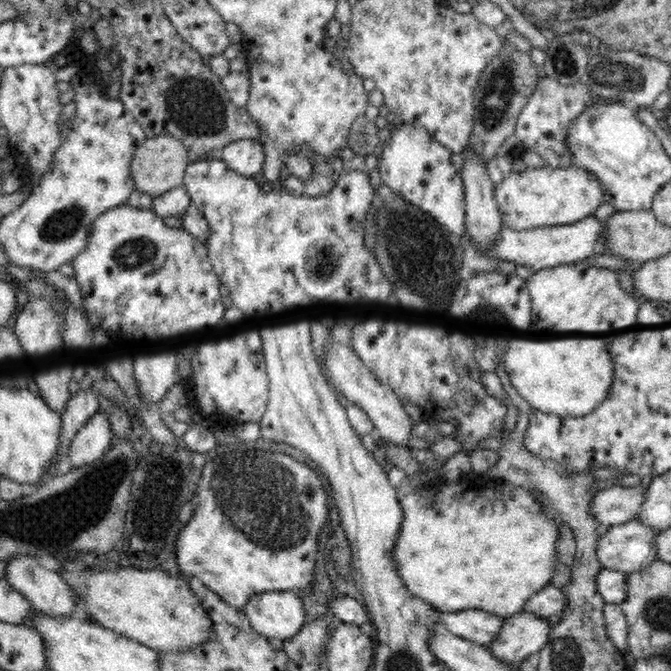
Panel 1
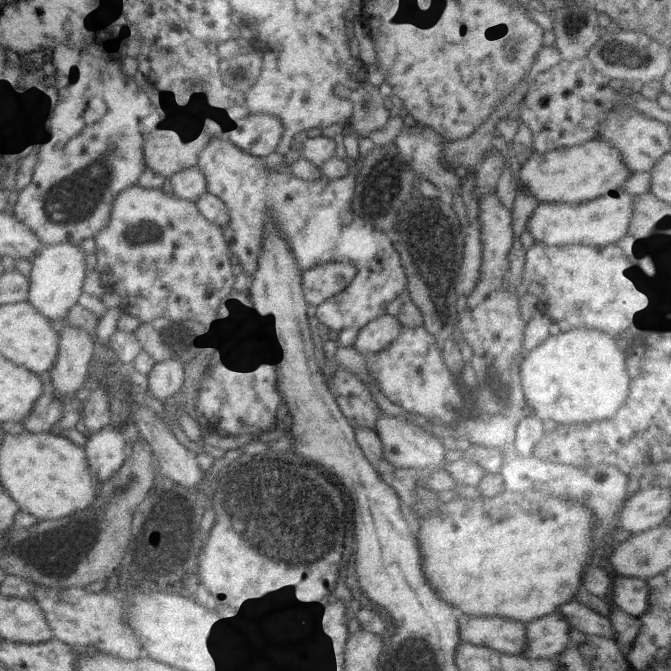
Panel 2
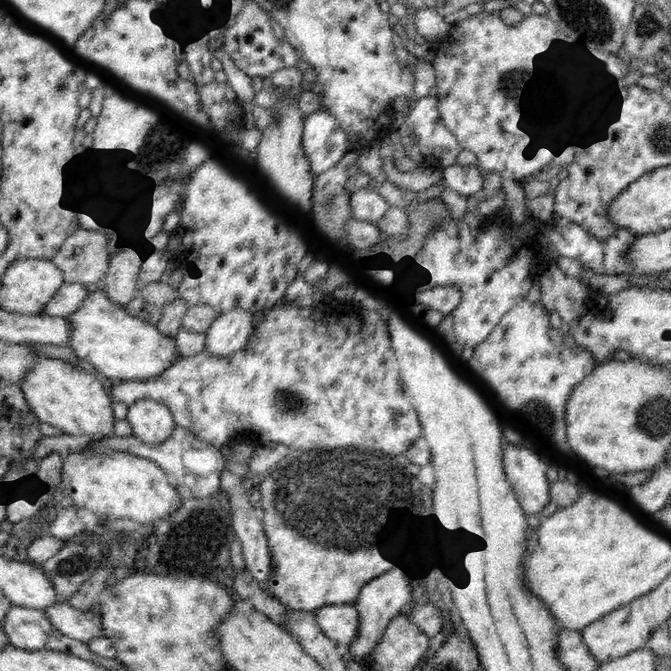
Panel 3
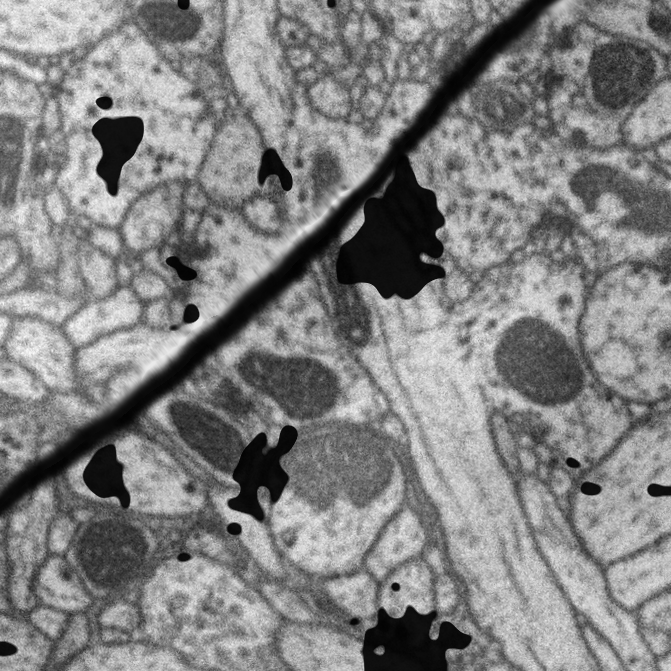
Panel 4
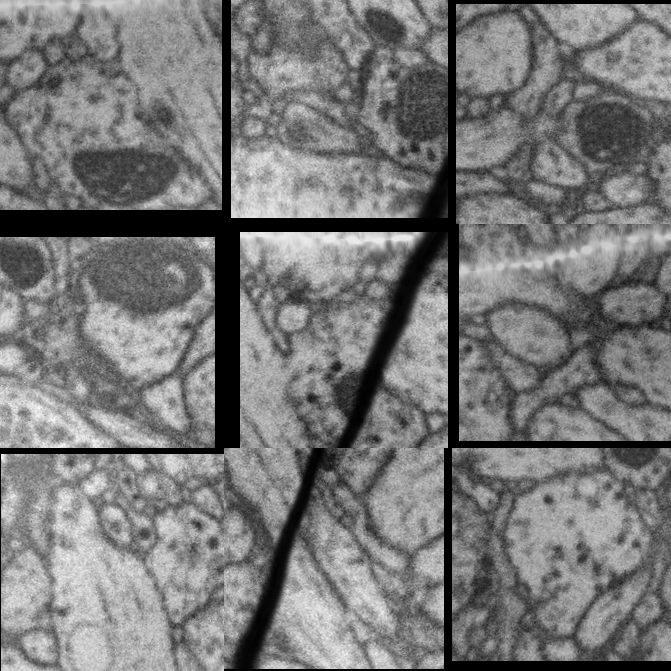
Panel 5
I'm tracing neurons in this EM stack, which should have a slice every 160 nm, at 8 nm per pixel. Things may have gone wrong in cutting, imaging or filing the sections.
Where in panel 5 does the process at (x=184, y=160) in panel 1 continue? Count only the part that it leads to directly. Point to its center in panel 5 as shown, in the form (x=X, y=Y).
(x=22, y=602)

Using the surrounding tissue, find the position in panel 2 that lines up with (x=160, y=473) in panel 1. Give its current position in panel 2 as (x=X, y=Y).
(x=162, y=495)

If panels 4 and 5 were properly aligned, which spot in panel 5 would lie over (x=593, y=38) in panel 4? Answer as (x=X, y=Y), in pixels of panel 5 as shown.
(x=391, y=65)

